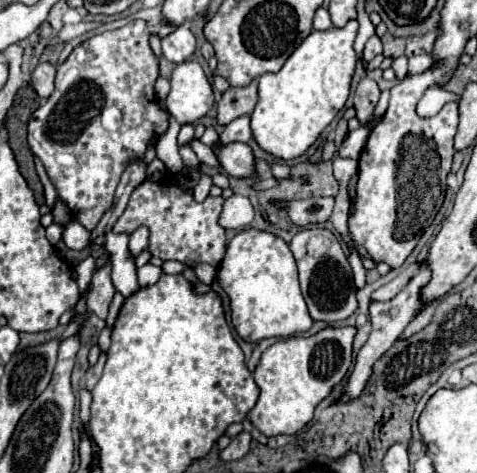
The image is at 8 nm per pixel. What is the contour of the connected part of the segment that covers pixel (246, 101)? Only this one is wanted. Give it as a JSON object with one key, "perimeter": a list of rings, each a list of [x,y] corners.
{"perimeter":[[[251,81],[247,87],[231,87],[223,93],[217,109],[217,121],[221,125],[227,125],[229,121],[249,115],[257,103],[257,81]]]}

